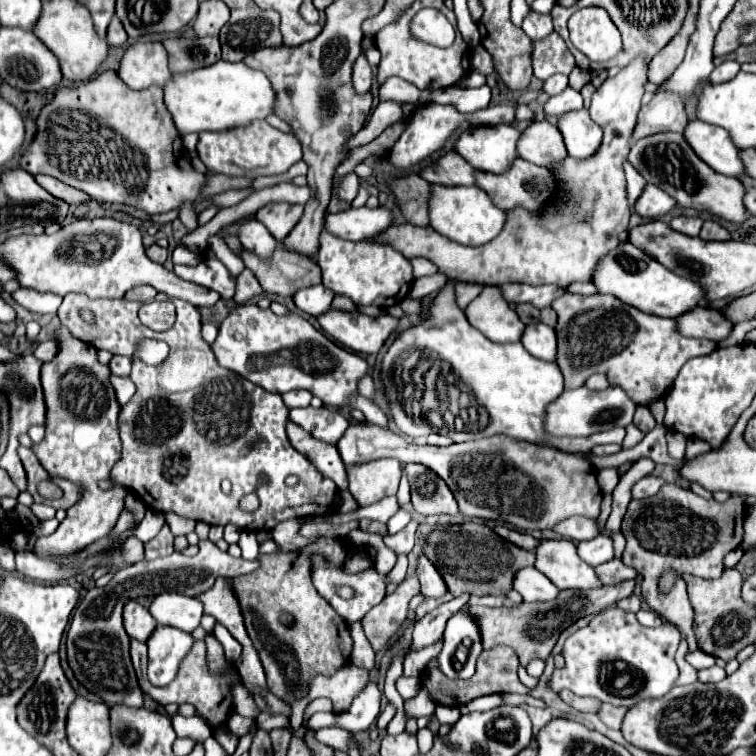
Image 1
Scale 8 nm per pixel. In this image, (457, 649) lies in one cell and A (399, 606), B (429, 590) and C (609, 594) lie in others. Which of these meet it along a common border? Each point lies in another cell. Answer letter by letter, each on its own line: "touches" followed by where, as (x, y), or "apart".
A: apart
B: apart
C: touches (478, 628)

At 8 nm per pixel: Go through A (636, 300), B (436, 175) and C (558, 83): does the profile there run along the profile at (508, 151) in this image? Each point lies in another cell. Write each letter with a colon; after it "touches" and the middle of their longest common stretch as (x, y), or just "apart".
A: apart
B: touches (466, 160)
C: apart

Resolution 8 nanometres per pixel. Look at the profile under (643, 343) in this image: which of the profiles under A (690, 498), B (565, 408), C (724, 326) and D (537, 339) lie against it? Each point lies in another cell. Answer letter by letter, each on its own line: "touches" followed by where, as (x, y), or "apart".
A: apart
B: touches (626, 393)
C: touches (689, 336)
D: touches (556, 344)

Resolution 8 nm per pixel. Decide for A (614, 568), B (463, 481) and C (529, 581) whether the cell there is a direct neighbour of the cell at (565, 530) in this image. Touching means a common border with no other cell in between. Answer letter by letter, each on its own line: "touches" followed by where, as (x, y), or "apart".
A: apart
B: touches (574, 515)
C: apart

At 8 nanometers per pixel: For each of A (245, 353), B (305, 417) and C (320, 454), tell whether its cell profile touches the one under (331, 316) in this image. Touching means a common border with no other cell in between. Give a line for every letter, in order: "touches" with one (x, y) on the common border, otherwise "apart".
A: touches (339, 343)
B: apart
C: apart

